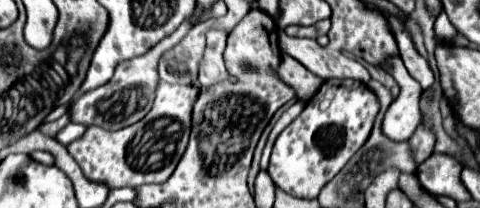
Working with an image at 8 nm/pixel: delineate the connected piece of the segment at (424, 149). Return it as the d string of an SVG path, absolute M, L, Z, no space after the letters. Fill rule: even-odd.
M420 125L414 135L410 137L410 145L414 149L414 157L418 163L422 163L432 151L434 151L434 135L424 127Z

